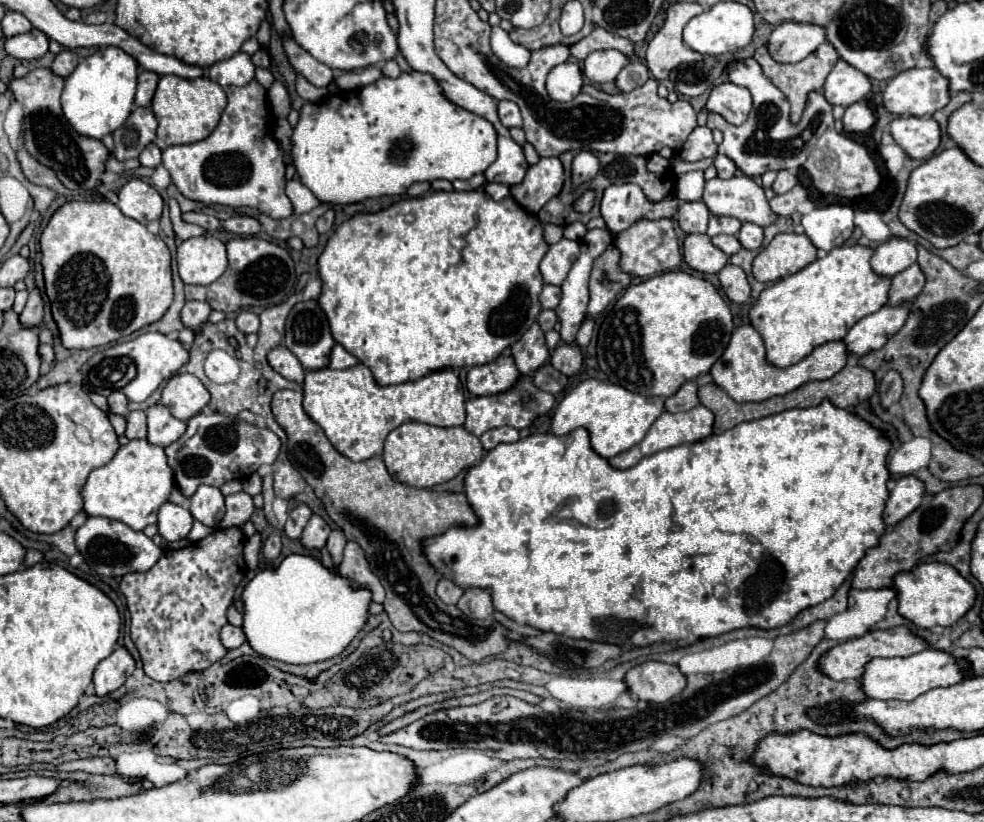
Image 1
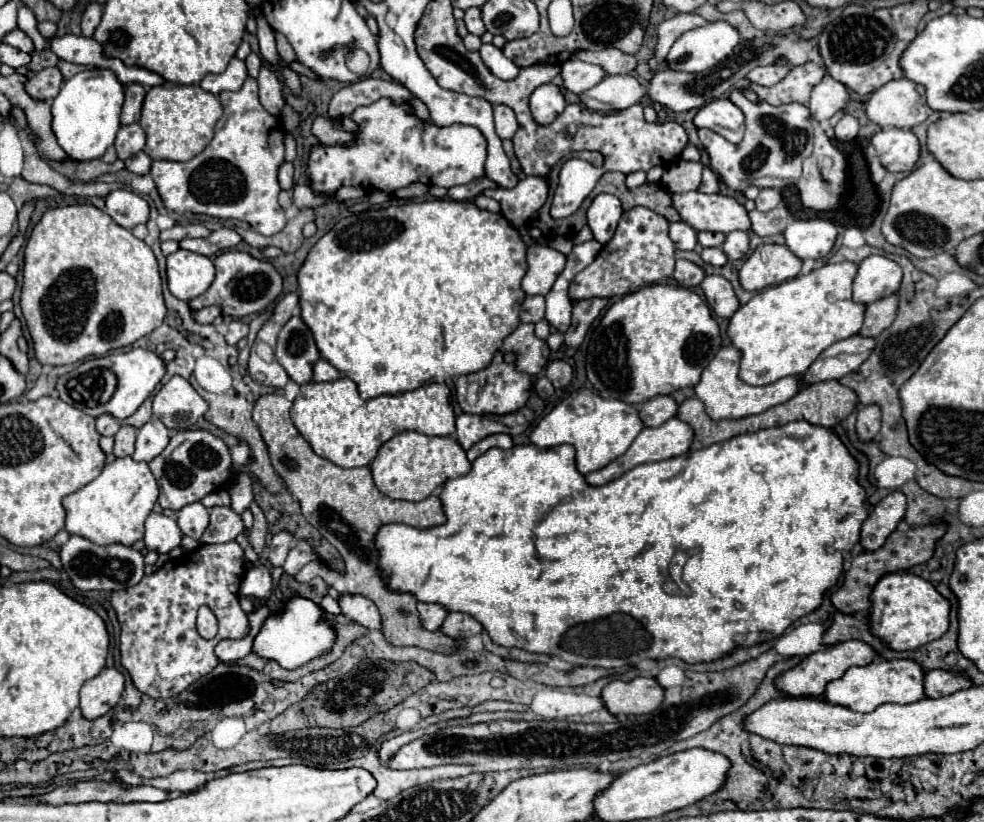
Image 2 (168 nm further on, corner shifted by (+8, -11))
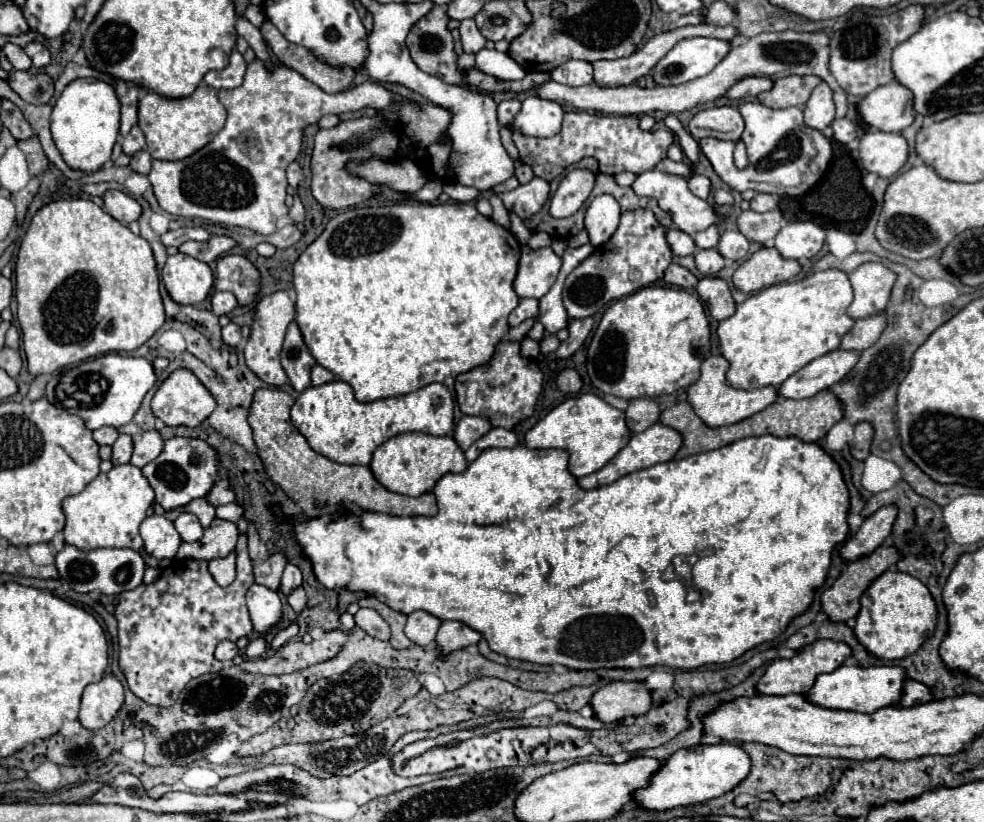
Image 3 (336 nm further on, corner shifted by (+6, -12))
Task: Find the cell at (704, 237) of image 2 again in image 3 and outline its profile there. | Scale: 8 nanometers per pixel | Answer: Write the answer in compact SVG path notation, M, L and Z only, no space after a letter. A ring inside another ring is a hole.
M710 225L708 229L694 235L694 243L698 249L712 249L718 245L718 241L720 241L720 233L714 225Z

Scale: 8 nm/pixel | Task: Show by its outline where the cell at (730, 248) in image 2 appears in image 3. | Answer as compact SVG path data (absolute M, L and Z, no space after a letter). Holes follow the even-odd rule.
M724 231L720 235L718 251L724 259L740 261L748 255L748 247L750 247L750 241L740 231Z

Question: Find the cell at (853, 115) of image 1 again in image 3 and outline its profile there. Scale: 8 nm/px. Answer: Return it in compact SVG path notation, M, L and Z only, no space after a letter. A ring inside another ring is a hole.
M834 119L832 121L832 131L834 131L834 139L838 143L850 143L858 137L858 131L856 131L856 125L850 121L850 119Z

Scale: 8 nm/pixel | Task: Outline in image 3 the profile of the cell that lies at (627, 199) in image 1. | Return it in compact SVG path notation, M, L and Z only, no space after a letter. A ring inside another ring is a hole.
M608 195L594 197L584 215L584 225L590 235L590 243L594 247L604 245L616 231L618 219L620 219L620 205L614 197Z

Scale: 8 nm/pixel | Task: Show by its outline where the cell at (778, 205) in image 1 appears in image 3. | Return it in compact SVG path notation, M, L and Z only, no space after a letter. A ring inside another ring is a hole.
M780 209L768 211L768 213L756 213L756 211L742 211L736 219L738 223L738 231L750 239L750 241L758 241L764 243L768 239L774 239L776 233L782 227L782 213Z

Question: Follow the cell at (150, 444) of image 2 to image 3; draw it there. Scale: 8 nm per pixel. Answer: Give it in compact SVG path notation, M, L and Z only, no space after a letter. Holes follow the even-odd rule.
M152 429L152 431L142 433L142 439L134 443L134 453L132 453L130 463L134 467L144 467L146 463L150 463L152 459L156 459L160 455L162 445L164 445L164 441L158 431Z

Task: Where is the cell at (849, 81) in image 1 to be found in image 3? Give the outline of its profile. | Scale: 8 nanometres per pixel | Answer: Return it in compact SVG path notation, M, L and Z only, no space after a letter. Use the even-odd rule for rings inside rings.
M822 81L812 91L806 107L804 107L804 123L812 129L824 131L834 121L834 101L832 89Z

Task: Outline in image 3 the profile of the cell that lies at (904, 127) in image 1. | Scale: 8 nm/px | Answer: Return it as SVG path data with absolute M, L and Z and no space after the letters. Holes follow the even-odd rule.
M868 131L860 139L860 163L866 171L892 177L908 159L908 143L900 133Z

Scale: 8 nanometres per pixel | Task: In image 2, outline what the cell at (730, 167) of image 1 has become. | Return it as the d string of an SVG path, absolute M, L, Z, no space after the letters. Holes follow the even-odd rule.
M704 166L704 176L702 176L702 184L700 184L700 192L706 192L706 194L712 194L712 192L718 192L718 174L710 168L710 166Z

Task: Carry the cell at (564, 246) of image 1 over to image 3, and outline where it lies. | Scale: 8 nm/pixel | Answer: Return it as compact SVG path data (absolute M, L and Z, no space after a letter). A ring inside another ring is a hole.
M524 245L518 263L518 273L514 279L516 295L540 299L554 285L558 271L560 271L560 257L550 247L532 251Z

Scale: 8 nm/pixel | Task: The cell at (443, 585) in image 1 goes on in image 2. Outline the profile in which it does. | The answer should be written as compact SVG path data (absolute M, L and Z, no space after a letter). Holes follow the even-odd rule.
M420 602L418 604L418 612L420 612L420 618L422 618L422 624L424 628L428 630L436 630L442 626L448 610L440 604L426 604L426 602Z

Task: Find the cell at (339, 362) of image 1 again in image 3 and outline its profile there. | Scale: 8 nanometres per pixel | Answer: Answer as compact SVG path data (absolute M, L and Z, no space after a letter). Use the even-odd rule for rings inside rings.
M314 365L312 367L312 385L324 385L324 383L330 383L334 379L334 375L324 369L322 365Z

